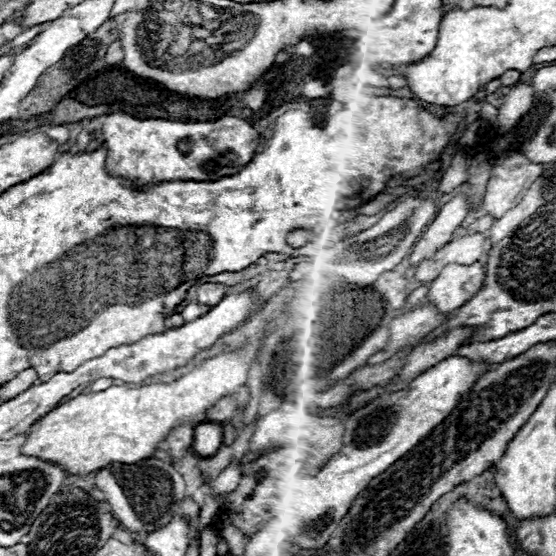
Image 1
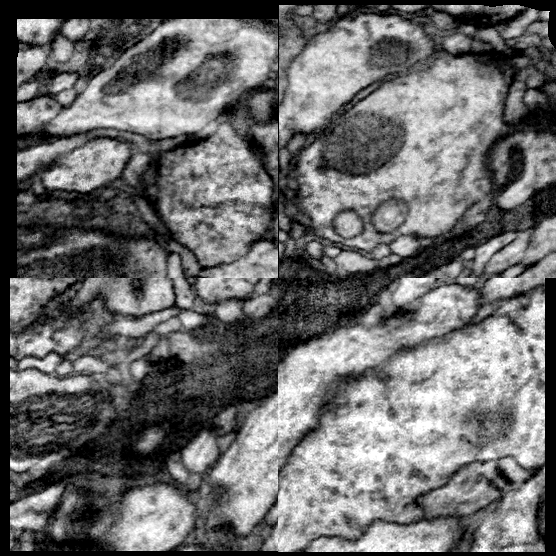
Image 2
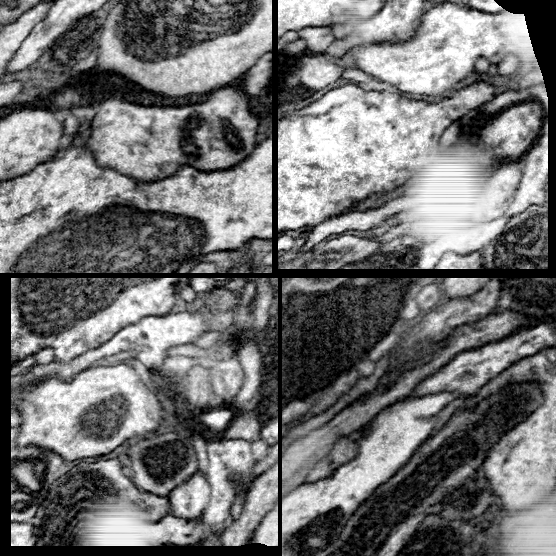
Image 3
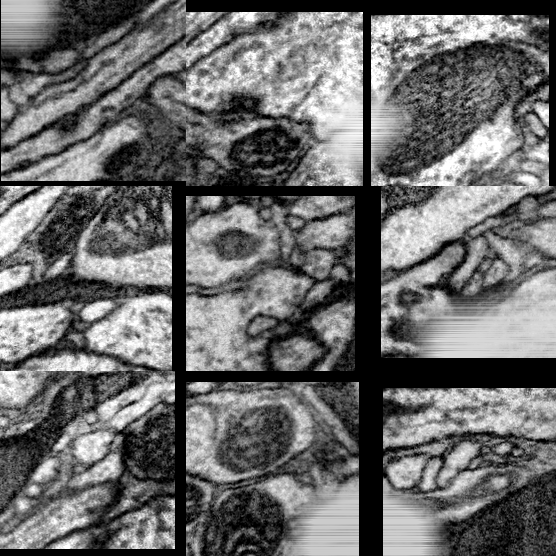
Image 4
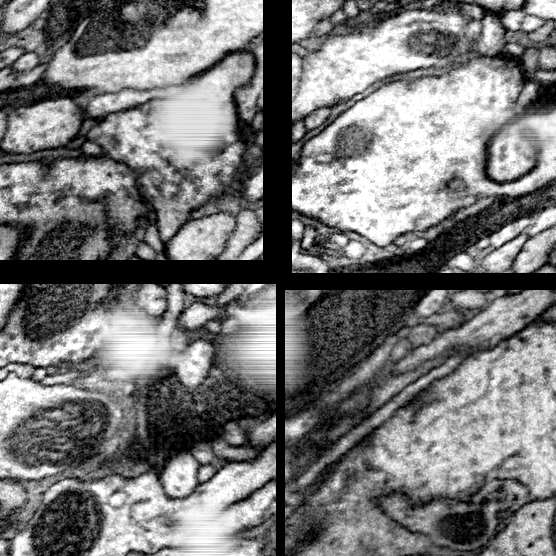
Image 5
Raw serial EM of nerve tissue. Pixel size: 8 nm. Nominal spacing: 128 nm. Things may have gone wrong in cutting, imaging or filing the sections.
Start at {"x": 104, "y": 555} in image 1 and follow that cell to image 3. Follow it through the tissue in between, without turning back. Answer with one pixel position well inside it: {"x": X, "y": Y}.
{"x": 170, "y": 530}

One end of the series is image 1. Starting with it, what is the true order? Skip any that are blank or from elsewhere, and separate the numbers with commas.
1, 3, 4, 5, 2

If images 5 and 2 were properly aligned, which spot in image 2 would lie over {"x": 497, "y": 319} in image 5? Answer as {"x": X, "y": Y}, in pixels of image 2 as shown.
{"x": 480, "y": 303}

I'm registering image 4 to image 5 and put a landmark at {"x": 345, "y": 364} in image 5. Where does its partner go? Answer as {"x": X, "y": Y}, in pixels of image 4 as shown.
{"x": 536, "y": 555}

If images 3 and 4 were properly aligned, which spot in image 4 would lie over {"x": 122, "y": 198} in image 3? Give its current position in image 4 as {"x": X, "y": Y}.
{"x": 493, "y": 32}

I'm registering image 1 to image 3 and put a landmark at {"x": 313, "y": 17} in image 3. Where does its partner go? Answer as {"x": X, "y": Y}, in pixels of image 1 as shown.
{"x": 320, "y": 34}

